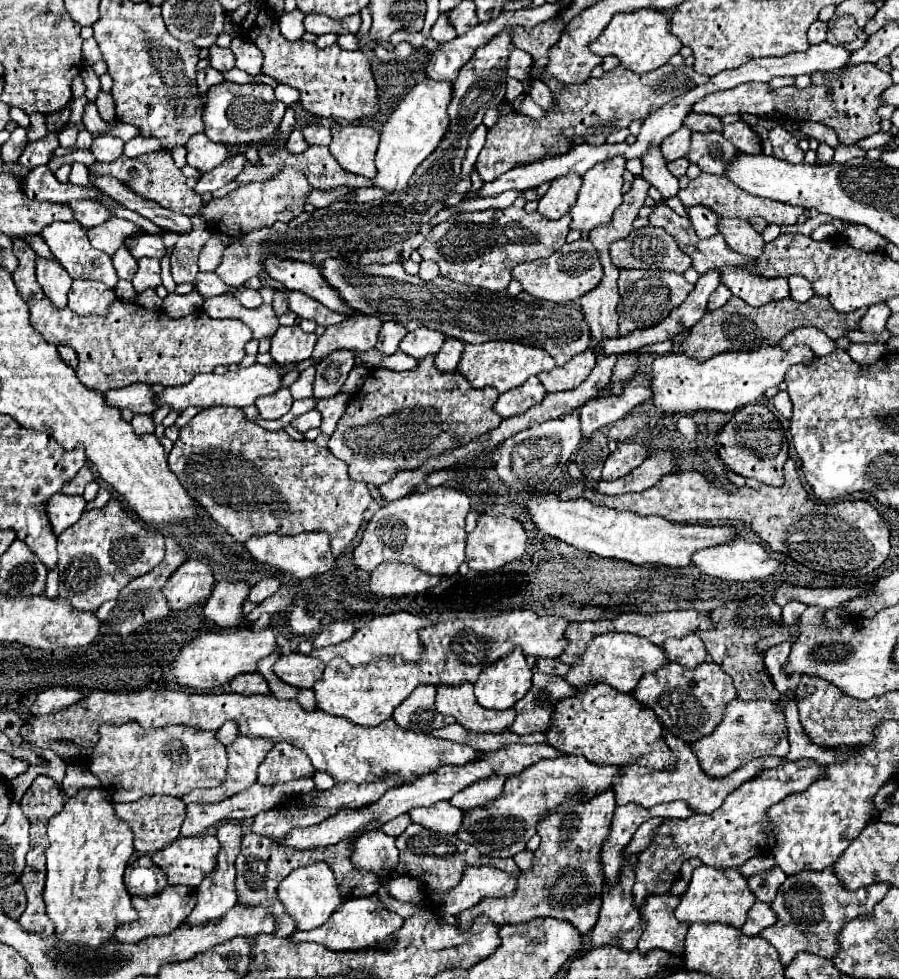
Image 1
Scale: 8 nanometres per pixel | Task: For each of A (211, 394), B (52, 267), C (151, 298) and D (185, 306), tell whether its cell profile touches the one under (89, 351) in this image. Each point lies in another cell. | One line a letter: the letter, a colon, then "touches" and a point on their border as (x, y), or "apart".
A: touches (190, 379)
B: touches (42, 289)
C: touches (146, 307)
D: touches (178, 317)

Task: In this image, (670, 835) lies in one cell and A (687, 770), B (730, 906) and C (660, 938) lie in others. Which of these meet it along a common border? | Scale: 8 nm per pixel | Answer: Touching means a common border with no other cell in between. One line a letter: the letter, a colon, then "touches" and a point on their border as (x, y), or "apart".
A: touches (738, 787)
B: touches (719, 867)
C: touches (653, 894)

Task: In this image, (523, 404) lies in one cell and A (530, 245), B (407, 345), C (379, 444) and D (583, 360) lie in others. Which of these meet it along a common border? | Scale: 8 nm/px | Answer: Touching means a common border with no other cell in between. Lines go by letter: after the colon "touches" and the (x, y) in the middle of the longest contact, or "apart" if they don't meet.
A: apart
B: apart
C: touches (493, 408)
D: touches (541, 383)

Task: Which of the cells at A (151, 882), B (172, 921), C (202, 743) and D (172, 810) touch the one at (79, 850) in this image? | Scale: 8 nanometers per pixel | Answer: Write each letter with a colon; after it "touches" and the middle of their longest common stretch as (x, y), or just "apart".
A: touches (124, 883)
B: touches (127, 921)
C: touches (109, 793)
D: touches (126, 824)

